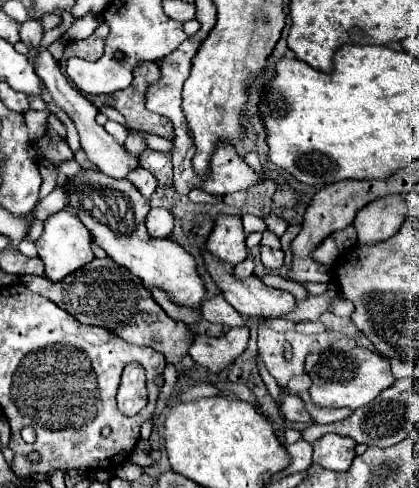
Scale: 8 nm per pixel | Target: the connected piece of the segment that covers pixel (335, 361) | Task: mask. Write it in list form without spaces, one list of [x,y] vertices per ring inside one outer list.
[[[350,346],[350,348],[330,348],[318,356],[318,362],[308,370],[312,378],[312,386],[308,390],[312,404],[320,408],[342,408],[348,406],[352,410],[366,406],[372,402],[382,390],[394,384],[394,374],[390,370],[390,362],[366,348]]]

